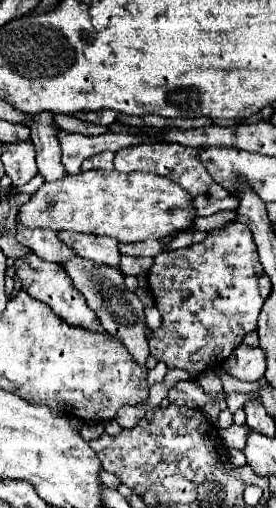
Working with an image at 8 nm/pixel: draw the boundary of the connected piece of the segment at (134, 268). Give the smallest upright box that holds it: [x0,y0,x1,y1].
[120,256,152,276]

